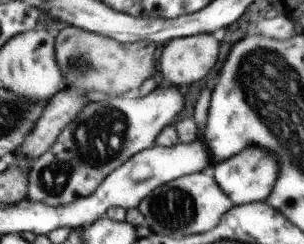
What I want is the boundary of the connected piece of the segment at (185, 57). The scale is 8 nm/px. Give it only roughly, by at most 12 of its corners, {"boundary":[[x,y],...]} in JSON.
{"boundary":[[211,34],[169,41],[161,81],[190,86],[219,56]]}

